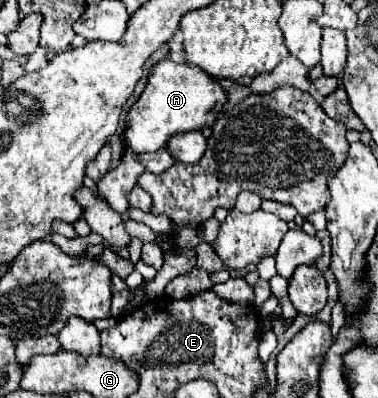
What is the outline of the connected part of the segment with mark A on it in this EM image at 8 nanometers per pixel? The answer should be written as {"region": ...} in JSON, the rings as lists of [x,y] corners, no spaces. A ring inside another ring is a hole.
{"region":[[[166,59],[152,67],[146,89],[126,117],[126,151],[132,151],[136,155],[156,151],[162,149],[176,133],[202,131],[204,127],[212,127],[226,101],[228,93],[222,89],[218,79],[202,73],[202,69],[198,69],[196,65],[174,63]]]}

